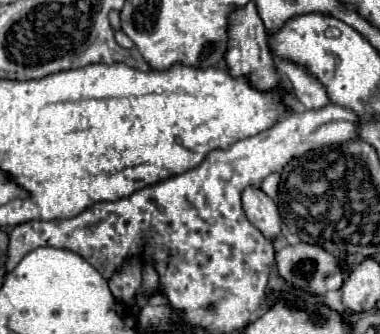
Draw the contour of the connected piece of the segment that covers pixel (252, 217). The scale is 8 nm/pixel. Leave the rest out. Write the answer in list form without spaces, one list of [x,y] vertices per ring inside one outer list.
[[[246,188],[242,194],[242,206],[248,220],[270,240],[280,238],[280,214],[276,204],[256,188]]]

